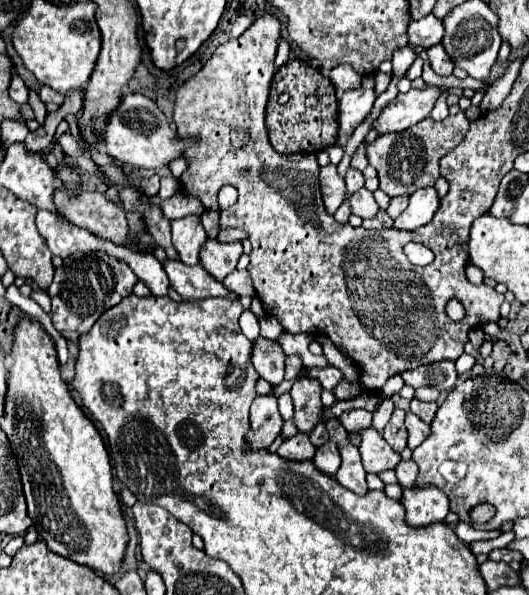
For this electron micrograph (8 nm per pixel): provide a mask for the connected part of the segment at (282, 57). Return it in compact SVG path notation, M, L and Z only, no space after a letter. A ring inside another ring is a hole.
M281 39L281 41L279 41L279 49L277 49L277 57L275 57L275 67L277 67L277 69L289 61L289 51L291 51L289 43Z

